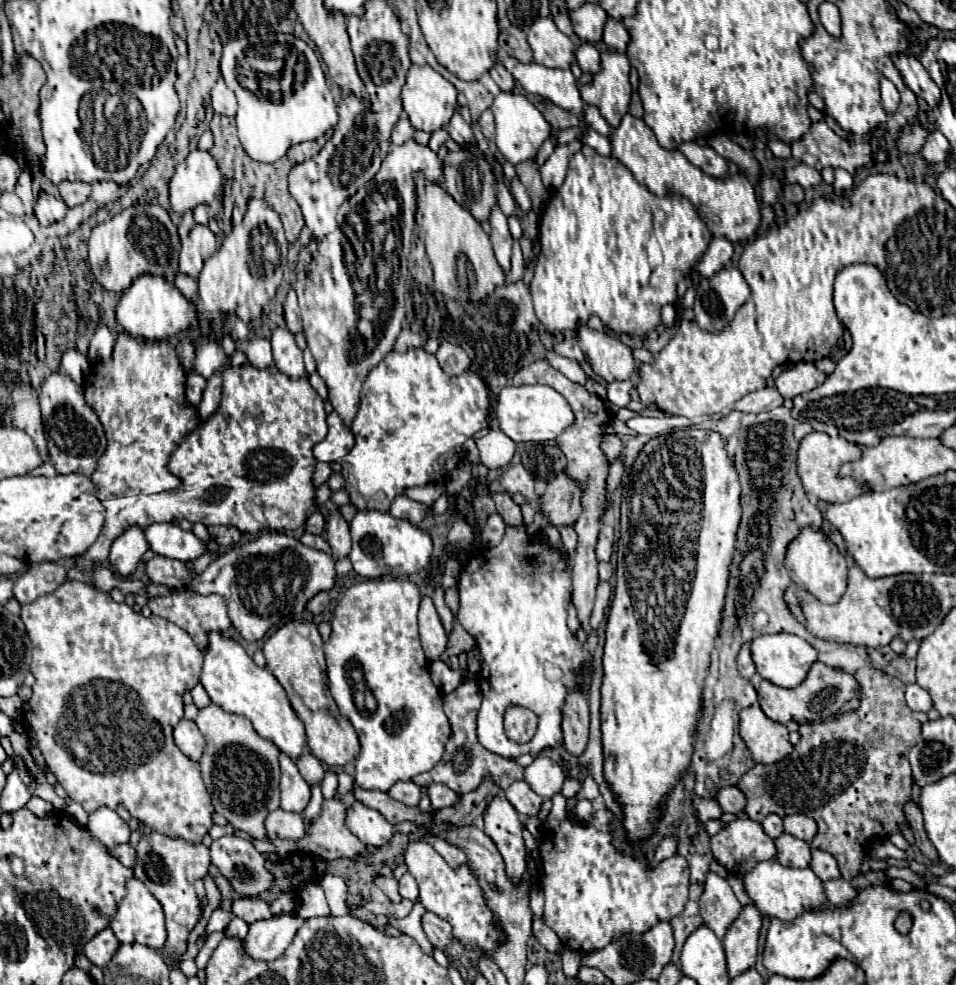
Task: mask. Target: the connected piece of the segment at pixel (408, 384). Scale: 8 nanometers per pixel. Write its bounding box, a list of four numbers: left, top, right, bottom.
[340,347,490,513]

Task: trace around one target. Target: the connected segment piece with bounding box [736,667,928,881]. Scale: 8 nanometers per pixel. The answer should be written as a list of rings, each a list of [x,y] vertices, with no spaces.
[[[862,667],[854,673],[854,677],[862,689],[858,709],[842,713],[830,721],[802,723],[798,729],[802,739],[798,745],[794,745],[792,751],[796,757],[788,755],[774,765],[754,765],[736,785],[746,795],[744,813],[752,821],[762,823],[770,813],[780,817],[794,813],[812,817],[817,823],[818,833],[811,846],[828,851],[838,861],[838,869],[846,881],[860,873],[860,865],[872,839],[884,839],[898,831],[900,821],[906,823],[902,805],[912,797],[912,771],[908,753],[918,741],[922,721],[928,719],[926,713],[908,709],[900,679],[890,677],[888,673],[874,667]]]

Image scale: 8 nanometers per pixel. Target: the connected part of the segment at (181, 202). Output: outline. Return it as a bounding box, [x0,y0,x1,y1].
[170,151,222,215]

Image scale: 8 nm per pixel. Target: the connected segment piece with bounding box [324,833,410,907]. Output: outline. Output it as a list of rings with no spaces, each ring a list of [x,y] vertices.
[[[396,833],[390,843],[386,843],[384,847],[378,847],[372,855],[358,857],[358,859],[330,861],[324,873],[338,875],[346,881],[348,907],[364,907],[370,901],[370,889],[374,885],[374,879],[378,875],[392,877],[394,867],[404,861],[406,841],[410,841],[408,835]]]

